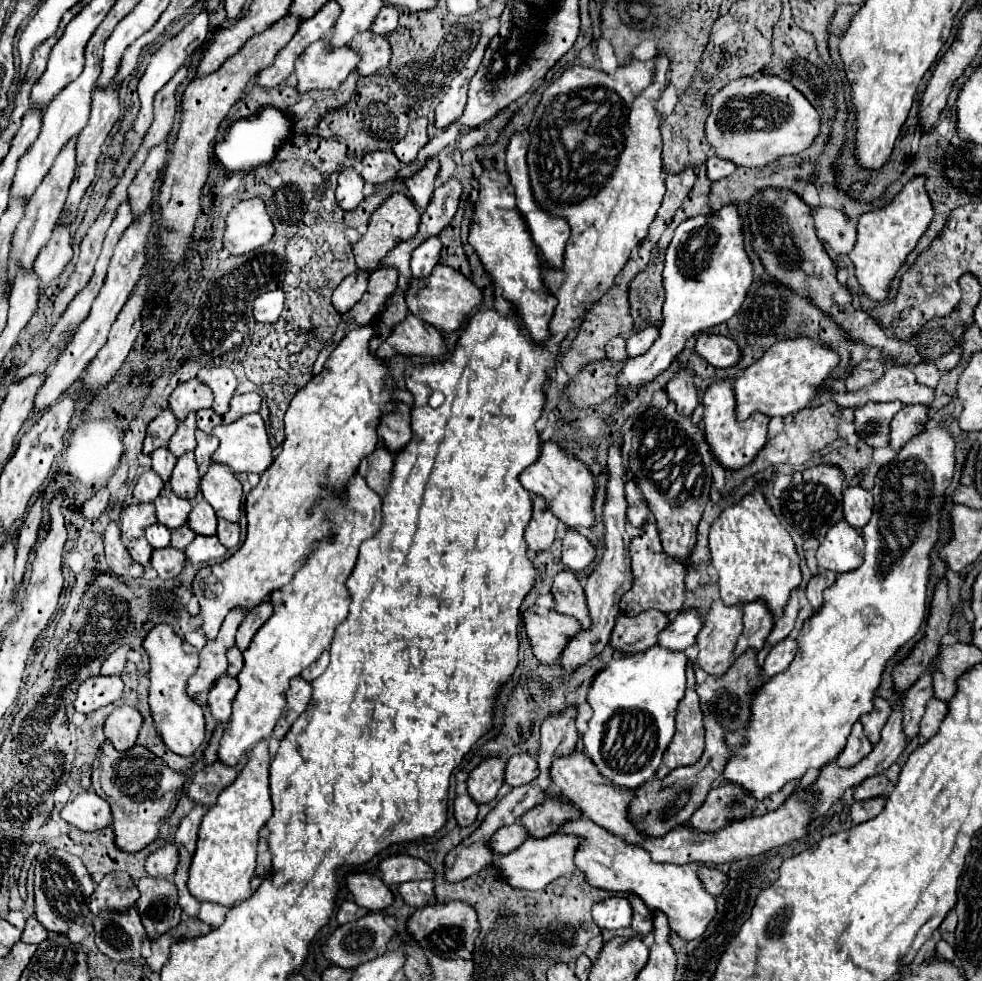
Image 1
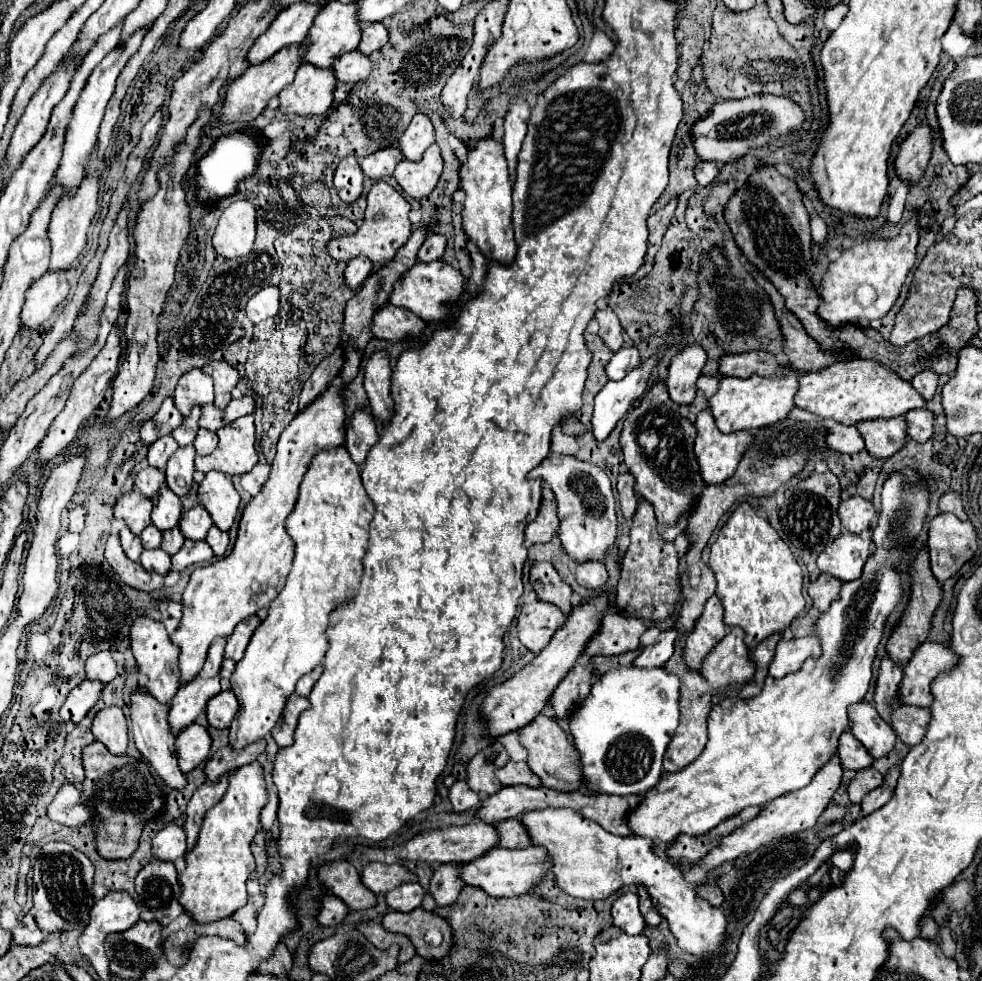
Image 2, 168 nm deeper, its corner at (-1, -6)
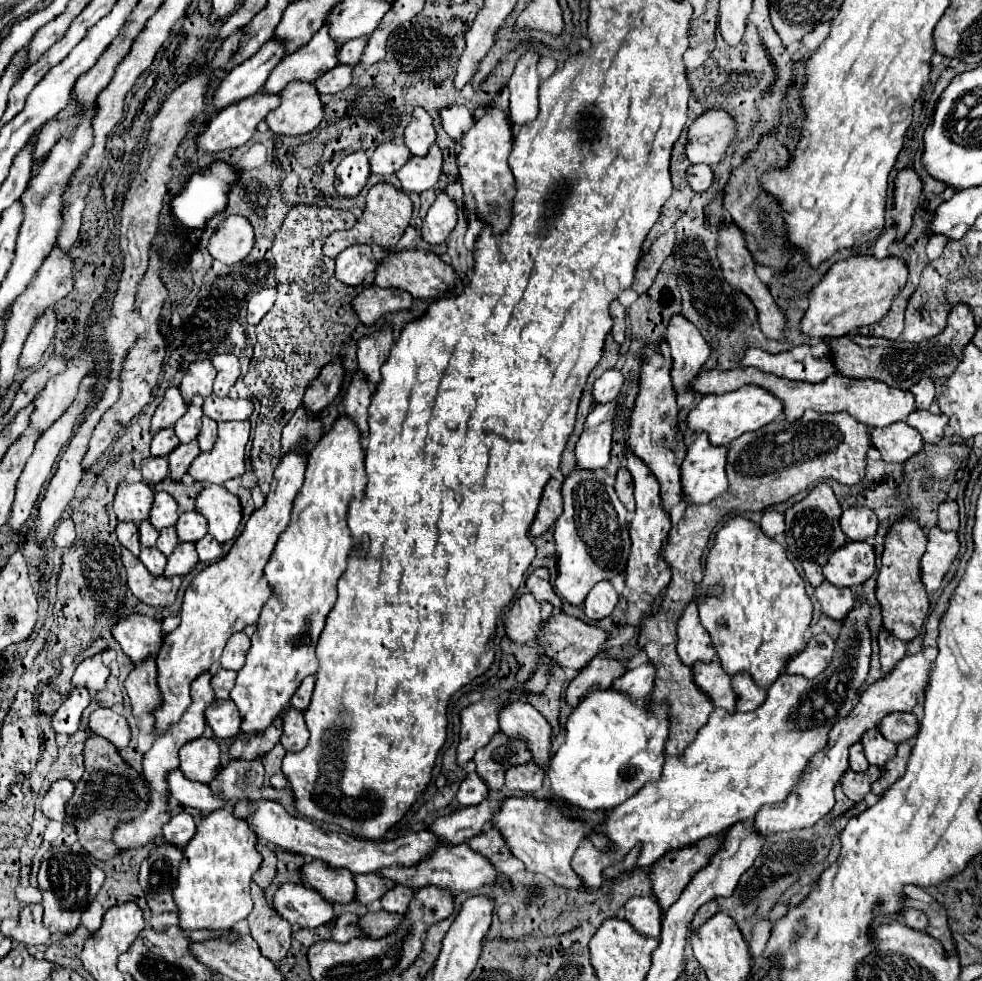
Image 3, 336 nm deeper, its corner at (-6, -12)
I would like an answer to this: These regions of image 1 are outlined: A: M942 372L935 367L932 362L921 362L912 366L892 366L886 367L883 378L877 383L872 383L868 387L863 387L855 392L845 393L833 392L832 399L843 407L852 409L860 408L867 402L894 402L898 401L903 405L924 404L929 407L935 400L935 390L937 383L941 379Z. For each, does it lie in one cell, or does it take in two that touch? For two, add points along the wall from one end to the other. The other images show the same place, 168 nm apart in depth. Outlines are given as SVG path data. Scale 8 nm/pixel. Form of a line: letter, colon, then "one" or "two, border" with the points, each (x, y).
A: two, border (911, 366), (914, 377), (920, 383), (933, 388)

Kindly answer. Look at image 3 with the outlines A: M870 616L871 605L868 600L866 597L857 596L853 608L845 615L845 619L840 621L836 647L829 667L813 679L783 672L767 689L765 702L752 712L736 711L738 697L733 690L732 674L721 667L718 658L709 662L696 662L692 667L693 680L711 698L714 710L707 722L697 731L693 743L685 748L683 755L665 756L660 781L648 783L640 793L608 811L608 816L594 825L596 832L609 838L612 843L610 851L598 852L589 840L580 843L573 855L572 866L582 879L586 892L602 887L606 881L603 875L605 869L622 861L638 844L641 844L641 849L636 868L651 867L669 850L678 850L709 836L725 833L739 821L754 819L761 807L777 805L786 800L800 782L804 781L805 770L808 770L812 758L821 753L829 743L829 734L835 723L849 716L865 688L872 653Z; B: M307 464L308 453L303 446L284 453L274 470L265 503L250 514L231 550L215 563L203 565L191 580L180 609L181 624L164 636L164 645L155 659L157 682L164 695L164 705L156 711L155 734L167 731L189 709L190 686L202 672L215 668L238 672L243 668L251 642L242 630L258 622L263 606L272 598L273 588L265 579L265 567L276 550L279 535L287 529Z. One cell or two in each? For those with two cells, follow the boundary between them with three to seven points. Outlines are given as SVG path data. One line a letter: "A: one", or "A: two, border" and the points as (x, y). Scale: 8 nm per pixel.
A: two, border (714, 707), (723, 707), (730, 713), (733, 713), (735, 710)
B: two, border (241, 631), (235, 631), (226, 641), (217, 662), (219, 667)

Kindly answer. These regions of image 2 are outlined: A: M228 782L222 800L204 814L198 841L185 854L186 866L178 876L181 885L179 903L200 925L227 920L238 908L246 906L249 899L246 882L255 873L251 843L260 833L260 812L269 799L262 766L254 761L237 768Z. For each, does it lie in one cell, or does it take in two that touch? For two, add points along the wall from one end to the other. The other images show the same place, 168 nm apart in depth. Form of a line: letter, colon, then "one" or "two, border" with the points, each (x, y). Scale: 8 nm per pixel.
A: one

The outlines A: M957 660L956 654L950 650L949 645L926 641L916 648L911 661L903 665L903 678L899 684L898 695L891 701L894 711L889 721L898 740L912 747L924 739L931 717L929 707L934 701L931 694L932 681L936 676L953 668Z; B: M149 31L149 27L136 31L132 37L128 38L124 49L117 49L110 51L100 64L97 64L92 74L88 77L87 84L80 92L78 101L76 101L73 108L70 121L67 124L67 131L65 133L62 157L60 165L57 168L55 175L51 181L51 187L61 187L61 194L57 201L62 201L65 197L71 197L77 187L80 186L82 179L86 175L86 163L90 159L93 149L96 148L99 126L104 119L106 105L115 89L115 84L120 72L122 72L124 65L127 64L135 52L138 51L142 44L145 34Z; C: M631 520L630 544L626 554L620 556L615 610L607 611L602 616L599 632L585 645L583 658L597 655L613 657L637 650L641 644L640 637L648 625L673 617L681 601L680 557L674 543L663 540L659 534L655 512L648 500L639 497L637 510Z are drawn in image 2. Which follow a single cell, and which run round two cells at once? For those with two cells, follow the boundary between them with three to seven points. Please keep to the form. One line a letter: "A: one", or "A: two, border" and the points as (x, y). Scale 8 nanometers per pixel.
A: two, border (894, 707), (898, 704), (909, 704), (928, 709)
B: one
C: two, border (615, 610), (625, 617), (641, 617), (648, 624)

